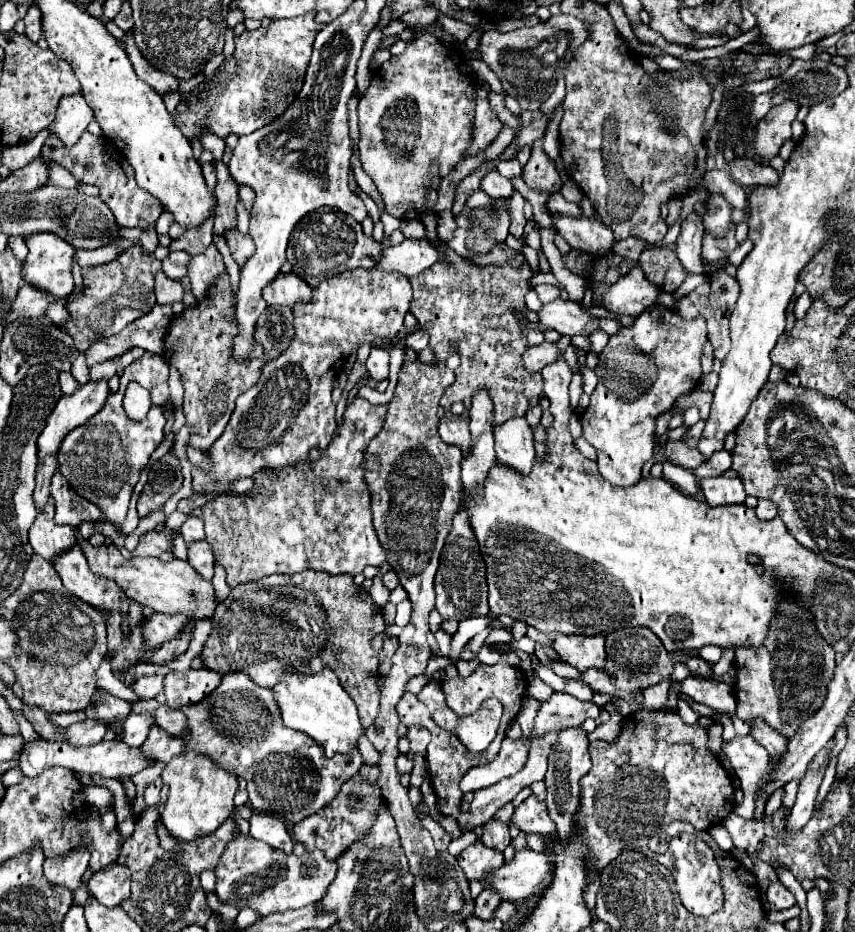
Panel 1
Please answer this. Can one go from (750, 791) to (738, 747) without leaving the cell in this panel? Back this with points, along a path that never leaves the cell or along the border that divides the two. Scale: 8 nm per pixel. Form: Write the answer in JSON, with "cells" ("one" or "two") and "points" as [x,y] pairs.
{"cells":"one","points":[[751,776]]}

